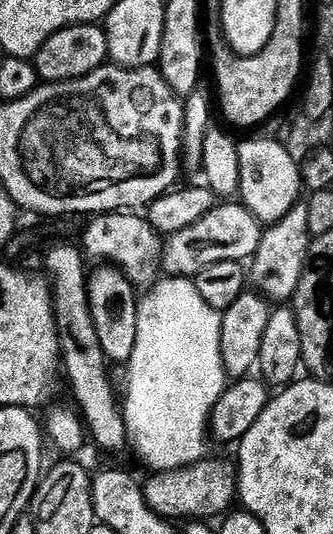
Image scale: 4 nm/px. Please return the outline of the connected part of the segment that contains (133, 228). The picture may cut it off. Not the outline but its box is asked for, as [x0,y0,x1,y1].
[79,214,163,290]

